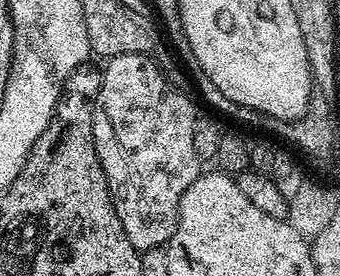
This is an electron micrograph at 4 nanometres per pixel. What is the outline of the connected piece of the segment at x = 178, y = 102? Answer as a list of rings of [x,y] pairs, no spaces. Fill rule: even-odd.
[[[127,53],[107,58],[100,74],[100,90],[92,102],[92,134],[108,190],[122,219],[122,231],[135,249],[159,249],[167,246],[178,223],[178,207],[186,187],[202,172],[202,160],[194,151],[194,131],[198,118],[196,105],[184,93],[179,93],[164,78],[164,73],[147,53]]]

